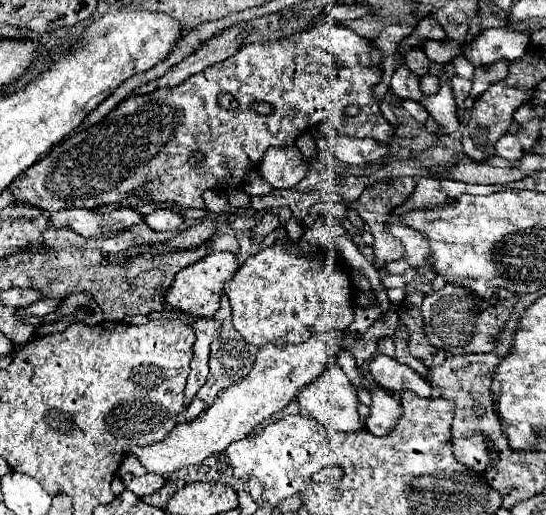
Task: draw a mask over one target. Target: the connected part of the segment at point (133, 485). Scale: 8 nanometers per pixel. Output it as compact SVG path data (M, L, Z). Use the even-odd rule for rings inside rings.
M126 474L122 476L122 482L126 486L126 490L134 492L136 496L144 496L144 494L150 494L150 492L156 492L158 488L162 488L162 484L166 482L164 476L158 476L158 474L144 474L144 476L132 476L132 474Z

